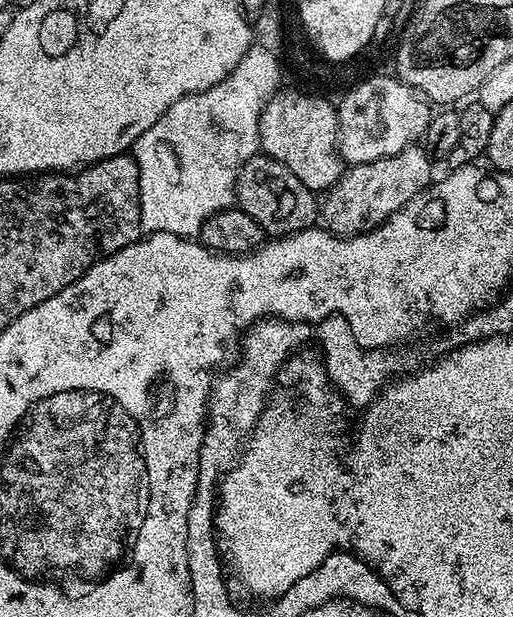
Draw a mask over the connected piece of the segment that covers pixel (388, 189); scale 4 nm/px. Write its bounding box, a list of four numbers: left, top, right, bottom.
[321,146,433,238]

